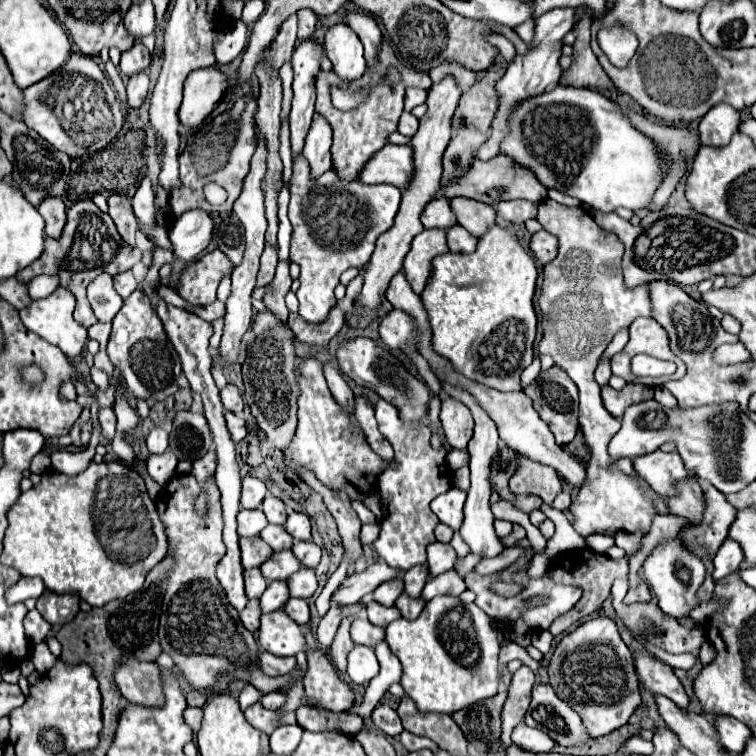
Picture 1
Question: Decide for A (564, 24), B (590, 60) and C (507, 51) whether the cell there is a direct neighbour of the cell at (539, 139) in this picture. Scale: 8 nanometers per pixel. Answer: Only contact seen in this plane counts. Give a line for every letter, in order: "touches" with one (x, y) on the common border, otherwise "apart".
A: touches (513, 110)
B: touches (585, 87)
C: apart

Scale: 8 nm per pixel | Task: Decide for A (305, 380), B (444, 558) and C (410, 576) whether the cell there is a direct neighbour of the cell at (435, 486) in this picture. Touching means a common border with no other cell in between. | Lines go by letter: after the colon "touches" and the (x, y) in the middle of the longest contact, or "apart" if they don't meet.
A: touches (379, 489)
B: touches (425, 551)
C: touches (414, 566)

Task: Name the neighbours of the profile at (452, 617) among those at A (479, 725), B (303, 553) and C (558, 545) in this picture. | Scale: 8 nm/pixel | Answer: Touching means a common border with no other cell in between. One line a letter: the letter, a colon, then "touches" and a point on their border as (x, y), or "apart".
A: touches (477, 702)
B: apart
C: apart

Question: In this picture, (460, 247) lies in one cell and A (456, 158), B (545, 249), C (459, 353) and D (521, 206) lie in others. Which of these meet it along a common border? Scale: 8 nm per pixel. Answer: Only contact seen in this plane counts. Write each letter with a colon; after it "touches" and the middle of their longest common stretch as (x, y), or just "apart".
A: apart
B: apart
C: touches (466, 253)
D: apart

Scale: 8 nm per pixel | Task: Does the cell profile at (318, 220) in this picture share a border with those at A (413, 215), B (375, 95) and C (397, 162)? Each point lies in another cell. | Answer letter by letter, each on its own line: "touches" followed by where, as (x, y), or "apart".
A: touches (386, 230)
B: touches (341, 177)
C: touches (379, 183)

